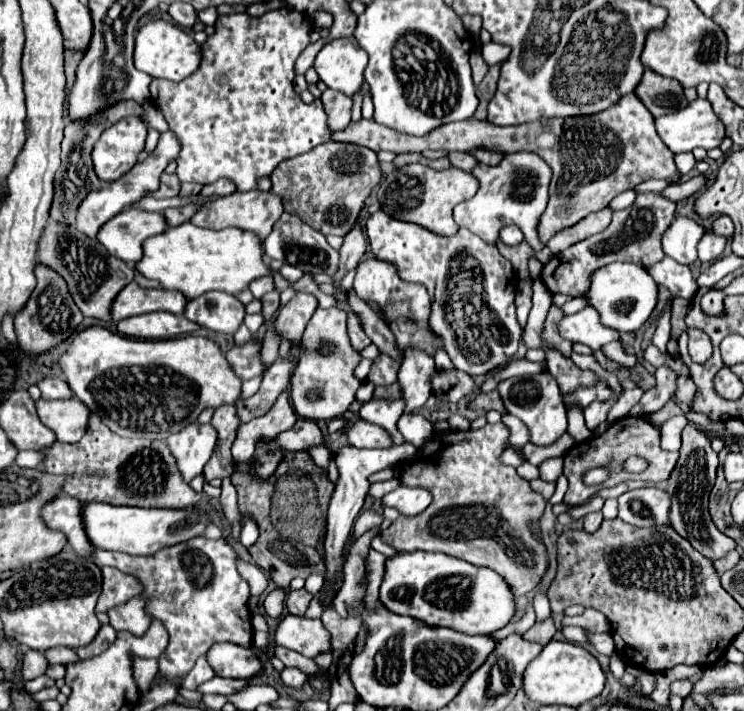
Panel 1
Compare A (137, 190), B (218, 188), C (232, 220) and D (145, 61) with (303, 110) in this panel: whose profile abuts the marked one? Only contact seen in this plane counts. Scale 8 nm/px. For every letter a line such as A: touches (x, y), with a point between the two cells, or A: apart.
A: touches (178, 142)
B: touches (224, 178)
C: touches (246, 191)
D: touches (187, 76)

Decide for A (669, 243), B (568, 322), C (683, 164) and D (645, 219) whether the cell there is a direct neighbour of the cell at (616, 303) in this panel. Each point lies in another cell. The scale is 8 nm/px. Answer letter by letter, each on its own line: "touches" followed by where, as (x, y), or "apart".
A: apart
B: touches (603, 323)
C: apart
D: touches (609, 264)

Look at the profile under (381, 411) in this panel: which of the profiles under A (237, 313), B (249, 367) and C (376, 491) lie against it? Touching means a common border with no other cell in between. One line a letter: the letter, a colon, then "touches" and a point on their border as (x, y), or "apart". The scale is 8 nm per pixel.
A: apart
B: apart
C: apart

